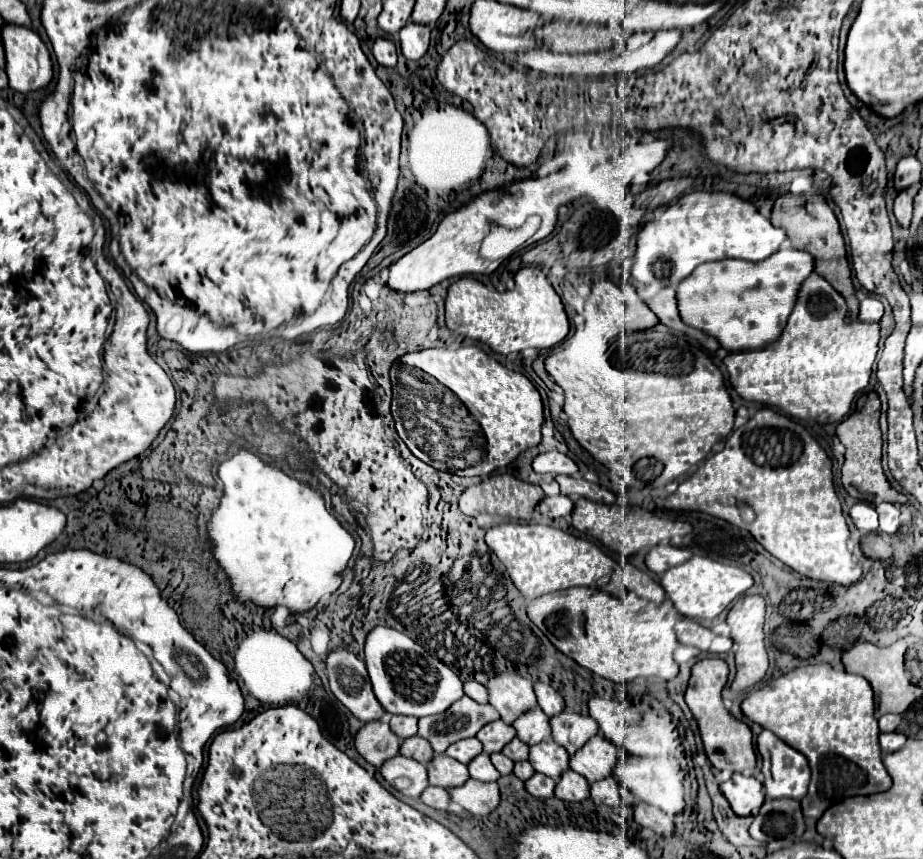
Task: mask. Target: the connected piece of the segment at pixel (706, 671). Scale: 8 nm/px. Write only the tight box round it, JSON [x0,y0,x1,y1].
[686,658,756,772]

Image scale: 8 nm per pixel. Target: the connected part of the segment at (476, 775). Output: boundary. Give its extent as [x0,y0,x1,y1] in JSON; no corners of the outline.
[468,752,500,782]

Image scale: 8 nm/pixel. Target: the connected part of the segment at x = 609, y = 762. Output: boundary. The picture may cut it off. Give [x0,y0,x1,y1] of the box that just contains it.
[570,734,616,782]

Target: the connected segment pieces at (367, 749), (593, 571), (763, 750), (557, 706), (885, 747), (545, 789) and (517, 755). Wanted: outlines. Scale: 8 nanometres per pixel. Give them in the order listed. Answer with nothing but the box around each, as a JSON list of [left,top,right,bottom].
[[354,720,400,768],[486,522,616,600],[756,730,810,800],[534,682,564,716],[880,732,906,754],[524,774,556,798],[502,738,528,760]]

